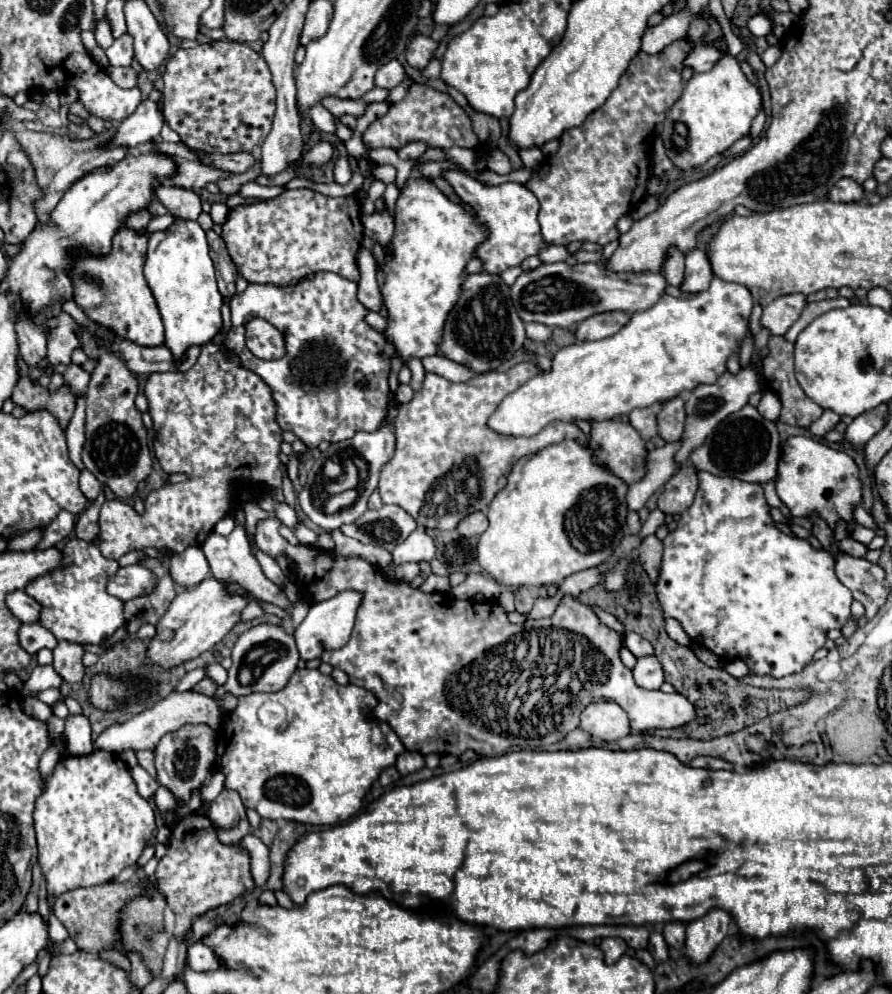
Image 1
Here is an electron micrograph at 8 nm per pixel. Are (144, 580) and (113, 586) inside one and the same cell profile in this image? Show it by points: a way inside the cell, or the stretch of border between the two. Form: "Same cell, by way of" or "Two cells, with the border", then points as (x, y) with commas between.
Same cell, by way of (136, 586), (129, 590)

